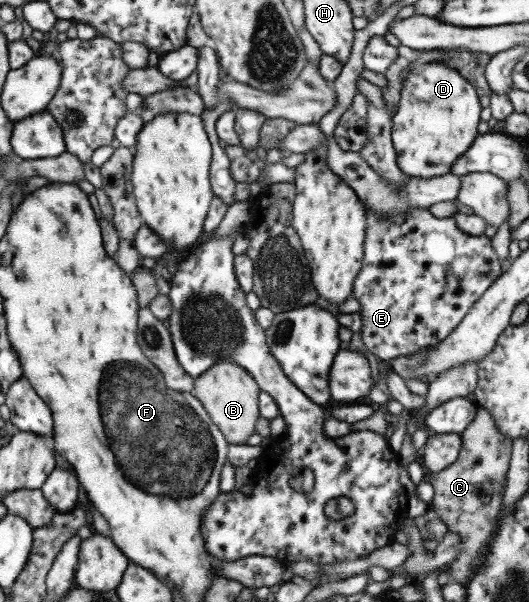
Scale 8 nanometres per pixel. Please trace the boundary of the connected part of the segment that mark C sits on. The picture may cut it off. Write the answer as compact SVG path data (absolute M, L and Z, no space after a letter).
M484 408L476 410L470 424L459 435L462 446L456 460L443 471L427 474L426 481L434 492L428 503L430 516L438 517L446 525L448 533L456 533L460 537L460 552L447 568L450 580L462 585L468 584L470 565L496 525L502 504L500 495L506 485L511 441L496 430L492 416Z

